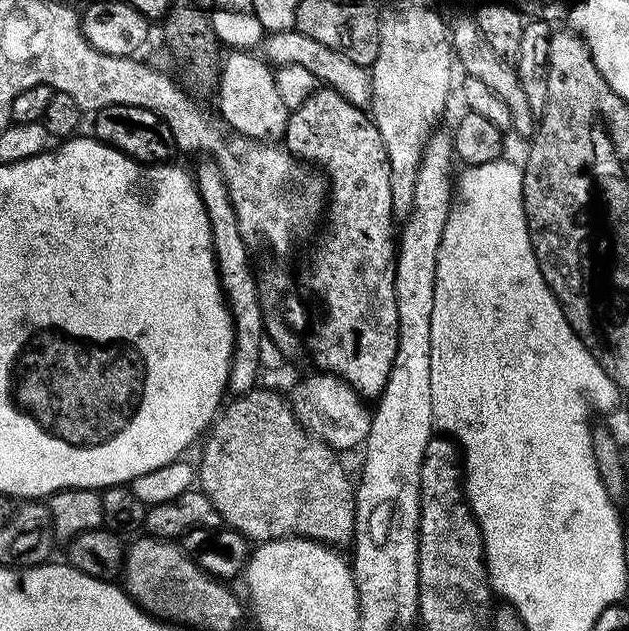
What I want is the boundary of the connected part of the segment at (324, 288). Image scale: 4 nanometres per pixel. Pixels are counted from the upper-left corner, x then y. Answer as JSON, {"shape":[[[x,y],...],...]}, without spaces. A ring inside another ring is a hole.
{"shape":[[[317,89],[312,93],[300,107],[294,108],[287,116],[287,134],[285,136],[285,146],[296,159],[307,165],[314,165],[322,171],[329,180],[329,202],[325,212],[325,227],[327,223],[327,232],[323,235],[323,240],[315,247],[315,256],[311,259],[311,268],[307,271],[303,283],[307,286],[307,291],[311,294],[311,336],[306,336],[305,351],[316,363],[320,372],[327,372],[331,375],[337,375],[344,379],[358,391],[359,395],[368,397],[379,397],[386,389],[386,383],[389,381],[390,371],[393,369],[394,359],[398,351],[398,309],[397,297],[395,296],[395,262],[397,252],[397,216],[393,209],[392,182],[390,180],[390,161],[385,149],[385,142],[381,139],[381,133],[378,132],[377,125],[372,117],[364,108],[353,105],[345,101],[334,89]]]}

